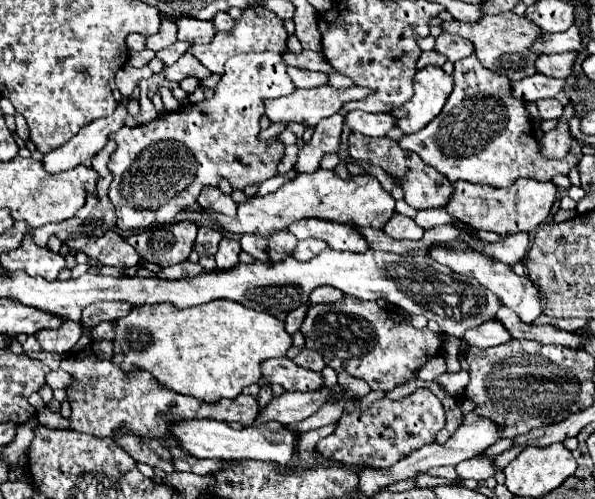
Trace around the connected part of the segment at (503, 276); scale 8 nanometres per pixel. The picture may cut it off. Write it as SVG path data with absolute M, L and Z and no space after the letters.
M430 247L428 249L428 255L434 257L434 261L442 263L442 265L448 265L450 269L454 269L456 273L462 273L462 275L468 275L468 277L474 277L480 285L486 285L486 289L490 289L494 295L502 297L502 303L506 307L510 307L524 323L532 323L538 315L544 313L544 297L542 297L542 291L536 283L530 281L530 277L518 277L510 265L506 263L500 263L492 257L486 257L482 253L476 253L476 251L448 251L444 247Z

